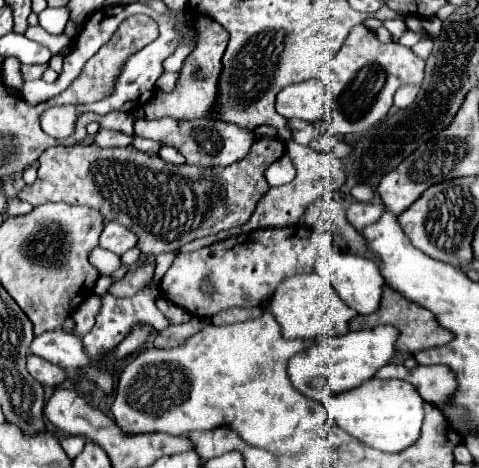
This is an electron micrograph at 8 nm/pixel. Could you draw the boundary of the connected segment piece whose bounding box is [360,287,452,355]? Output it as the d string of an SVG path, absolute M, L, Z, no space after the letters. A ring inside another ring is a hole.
M384 287L384 291L382 291L382 301L380 301L378 311L362 317L362 321L360 321L360 327L374 327L374 325L392 325L392 327L396 327L398 329L396 351L410 353L410 355L416 355L416 353L420 353L424 349L436 347L436 345L444 345L444 343L448 343L452 339L452 333L446 331L444 327L440 327L436 323L434 315L428 309L406 301L402 295L396 295L396 291L392 291L388 287Z

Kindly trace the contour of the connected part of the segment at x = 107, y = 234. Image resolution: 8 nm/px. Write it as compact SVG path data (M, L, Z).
M116 221L106 223L104 231L100 235L100 247L116 253L118 257L122 257L128 249L132 249L136 245L136 241L138 241L136 235Z

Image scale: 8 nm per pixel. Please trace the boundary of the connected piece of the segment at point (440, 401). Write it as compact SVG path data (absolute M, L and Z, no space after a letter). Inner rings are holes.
M398 363L384 365L376 377L380 379L402 379L416 387L420 397L446 413L452 405L452 393L456 393L456 373L444 365L416 365L412 371Z

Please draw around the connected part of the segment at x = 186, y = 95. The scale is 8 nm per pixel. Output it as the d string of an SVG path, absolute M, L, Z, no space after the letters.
M200 19L200 29L202 29L200 43L186 57L186 61L180 69L176 87L170 93L154 93L154 97L144 105L144 113L148 115L148 119L172 117L176 121L184 121L184 119L198 119L198 117L208 115L208 111L212 107L212 99L216 97L216 77L220 75L220 67L222 67L220 59L228 45L228 33L224 31L224 27L220 27L212 19L210 21Z

